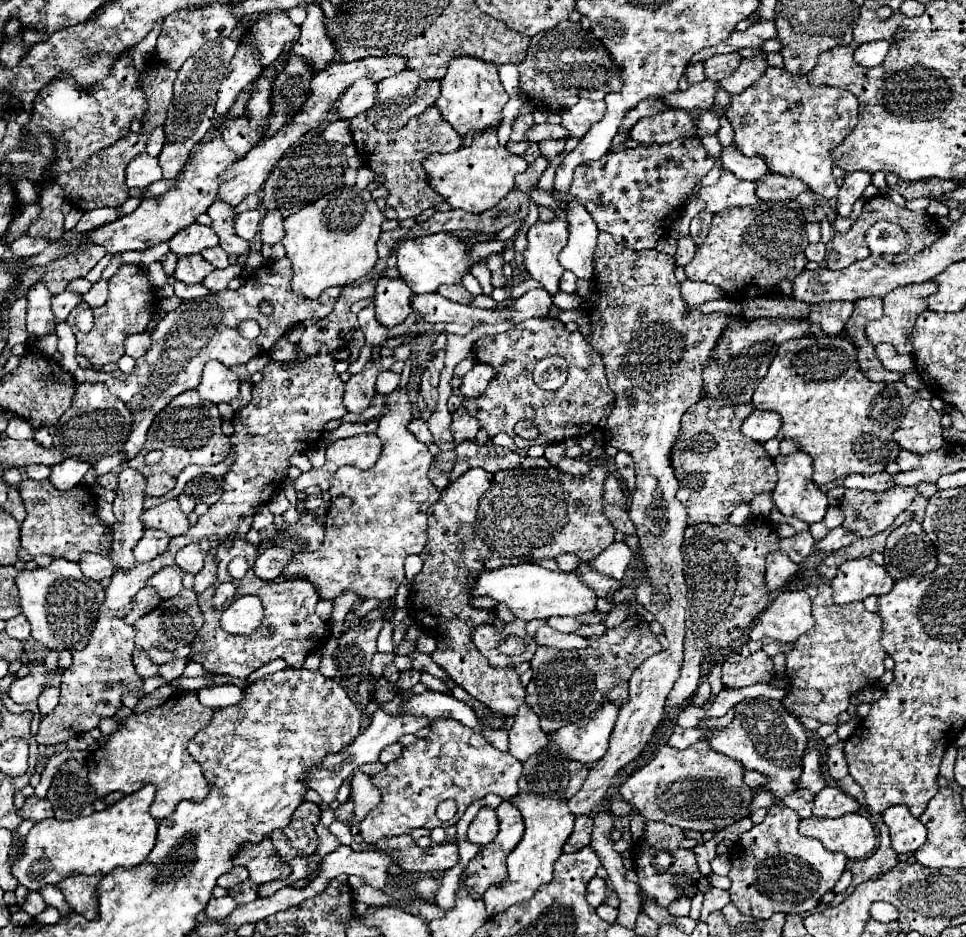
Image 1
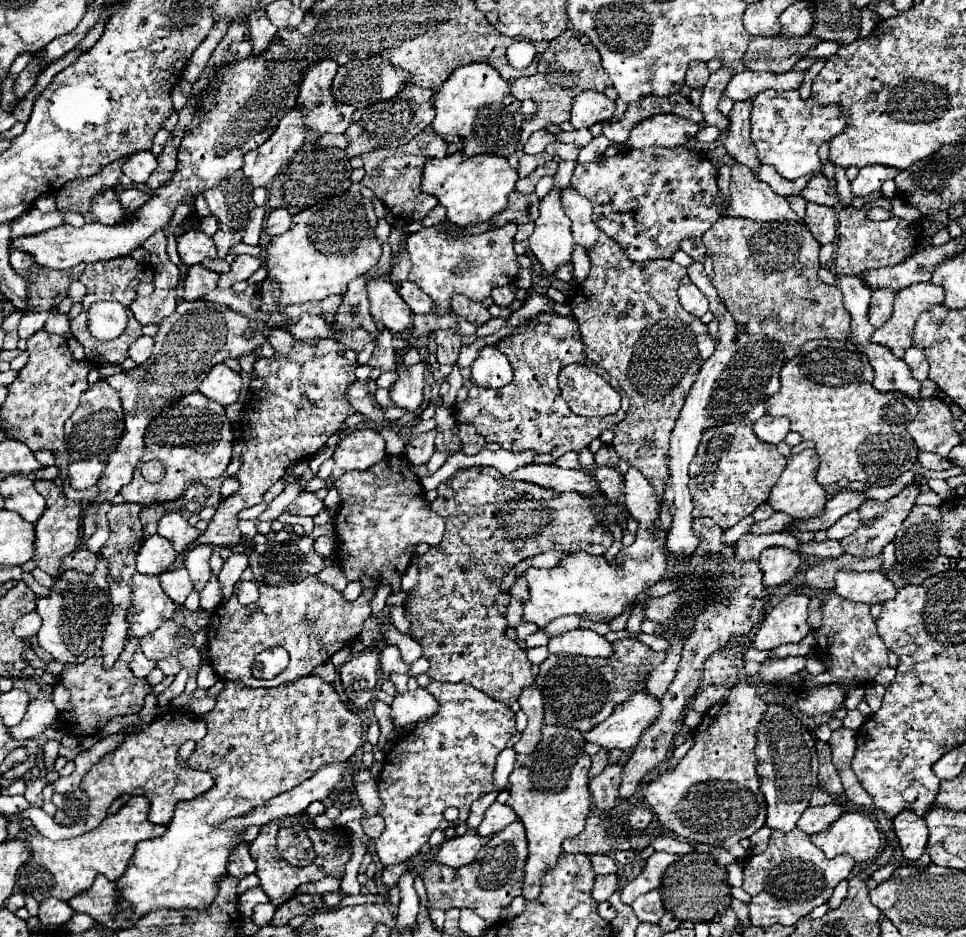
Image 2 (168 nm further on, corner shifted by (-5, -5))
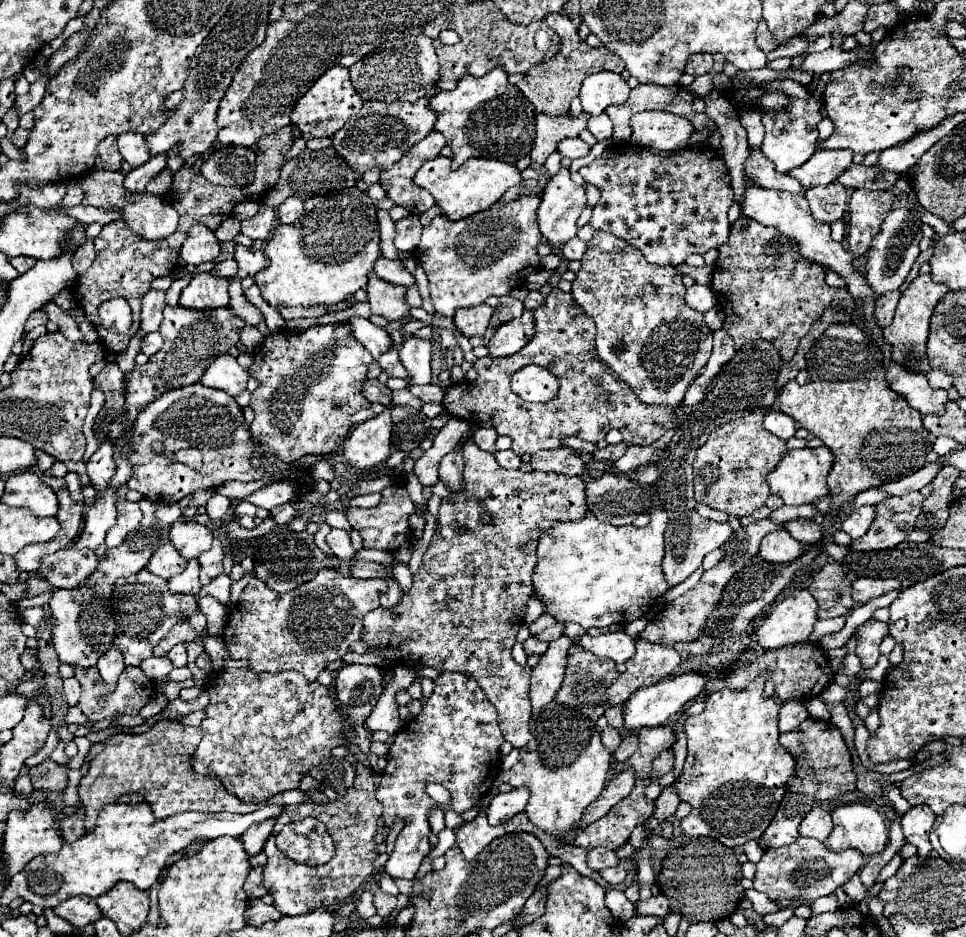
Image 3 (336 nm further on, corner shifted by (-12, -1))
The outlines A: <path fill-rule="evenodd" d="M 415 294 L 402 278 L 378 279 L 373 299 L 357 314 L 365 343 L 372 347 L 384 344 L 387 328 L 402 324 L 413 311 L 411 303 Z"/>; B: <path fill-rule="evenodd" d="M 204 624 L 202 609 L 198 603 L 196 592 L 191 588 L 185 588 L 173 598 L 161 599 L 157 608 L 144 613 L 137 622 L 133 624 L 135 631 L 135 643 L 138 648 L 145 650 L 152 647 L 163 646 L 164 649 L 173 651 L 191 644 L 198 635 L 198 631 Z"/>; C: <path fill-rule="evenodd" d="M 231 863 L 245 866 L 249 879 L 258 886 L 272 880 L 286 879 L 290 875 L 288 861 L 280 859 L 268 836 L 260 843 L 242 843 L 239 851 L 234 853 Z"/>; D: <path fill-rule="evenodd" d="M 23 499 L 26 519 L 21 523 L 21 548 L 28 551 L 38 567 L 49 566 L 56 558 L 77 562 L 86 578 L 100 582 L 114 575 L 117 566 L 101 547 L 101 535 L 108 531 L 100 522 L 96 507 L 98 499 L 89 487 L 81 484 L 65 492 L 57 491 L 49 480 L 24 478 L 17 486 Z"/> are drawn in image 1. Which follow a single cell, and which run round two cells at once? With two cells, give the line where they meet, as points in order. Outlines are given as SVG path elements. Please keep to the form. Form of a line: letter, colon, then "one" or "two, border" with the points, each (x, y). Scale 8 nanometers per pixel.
A: two, border (373, 298), (374, 315), (385, 327)
B: one
C: one
D: two, border (104, 551), (89, 552), (87, 550), (77, 562)

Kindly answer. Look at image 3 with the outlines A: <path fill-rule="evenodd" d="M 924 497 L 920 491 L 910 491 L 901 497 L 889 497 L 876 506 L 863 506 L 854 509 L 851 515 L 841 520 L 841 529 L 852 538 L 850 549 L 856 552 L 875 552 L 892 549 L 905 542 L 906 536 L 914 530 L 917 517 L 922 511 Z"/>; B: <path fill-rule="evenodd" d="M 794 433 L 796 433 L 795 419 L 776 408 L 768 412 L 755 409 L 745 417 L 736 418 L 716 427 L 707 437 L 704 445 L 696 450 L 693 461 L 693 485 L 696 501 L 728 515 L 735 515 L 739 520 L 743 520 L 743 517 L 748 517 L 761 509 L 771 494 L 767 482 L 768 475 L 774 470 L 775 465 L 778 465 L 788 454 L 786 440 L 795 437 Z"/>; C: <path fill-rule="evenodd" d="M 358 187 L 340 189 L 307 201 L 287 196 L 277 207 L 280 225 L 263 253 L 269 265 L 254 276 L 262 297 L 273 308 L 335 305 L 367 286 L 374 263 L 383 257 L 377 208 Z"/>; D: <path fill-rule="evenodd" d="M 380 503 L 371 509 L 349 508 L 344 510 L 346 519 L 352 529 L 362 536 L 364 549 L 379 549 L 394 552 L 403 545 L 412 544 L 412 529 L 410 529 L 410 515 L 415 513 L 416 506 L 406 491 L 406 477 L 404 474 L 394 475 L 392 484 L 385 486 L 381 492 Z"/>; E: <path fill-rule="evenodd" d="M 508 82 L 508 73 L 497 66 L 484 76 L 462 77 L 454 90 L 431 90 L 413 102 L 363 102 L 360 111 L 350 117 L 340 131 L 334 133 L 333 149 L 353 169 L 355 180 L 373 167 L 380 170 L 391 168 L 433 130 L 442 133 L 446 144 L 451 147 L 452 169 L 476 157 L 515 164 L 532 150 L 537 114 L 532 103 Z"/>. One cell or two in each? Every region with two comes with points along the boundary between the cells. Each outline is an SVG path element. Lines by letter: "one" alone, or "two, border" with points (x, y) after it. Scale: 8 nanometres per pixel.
A: two, border (875, 506), (873, 519), (867, 529), (860, 536), (852, 539)
B: two, border (765, 412), (762, 418), (762, 425), (773, 435), (785, 440)
C: two, border (303, 202), (304, 211), (300, 218), (290, 224), (282, 224)
D: one
E: two, border (438, 91), (428, 101), (428, 106), (436, 113), (434, 129)

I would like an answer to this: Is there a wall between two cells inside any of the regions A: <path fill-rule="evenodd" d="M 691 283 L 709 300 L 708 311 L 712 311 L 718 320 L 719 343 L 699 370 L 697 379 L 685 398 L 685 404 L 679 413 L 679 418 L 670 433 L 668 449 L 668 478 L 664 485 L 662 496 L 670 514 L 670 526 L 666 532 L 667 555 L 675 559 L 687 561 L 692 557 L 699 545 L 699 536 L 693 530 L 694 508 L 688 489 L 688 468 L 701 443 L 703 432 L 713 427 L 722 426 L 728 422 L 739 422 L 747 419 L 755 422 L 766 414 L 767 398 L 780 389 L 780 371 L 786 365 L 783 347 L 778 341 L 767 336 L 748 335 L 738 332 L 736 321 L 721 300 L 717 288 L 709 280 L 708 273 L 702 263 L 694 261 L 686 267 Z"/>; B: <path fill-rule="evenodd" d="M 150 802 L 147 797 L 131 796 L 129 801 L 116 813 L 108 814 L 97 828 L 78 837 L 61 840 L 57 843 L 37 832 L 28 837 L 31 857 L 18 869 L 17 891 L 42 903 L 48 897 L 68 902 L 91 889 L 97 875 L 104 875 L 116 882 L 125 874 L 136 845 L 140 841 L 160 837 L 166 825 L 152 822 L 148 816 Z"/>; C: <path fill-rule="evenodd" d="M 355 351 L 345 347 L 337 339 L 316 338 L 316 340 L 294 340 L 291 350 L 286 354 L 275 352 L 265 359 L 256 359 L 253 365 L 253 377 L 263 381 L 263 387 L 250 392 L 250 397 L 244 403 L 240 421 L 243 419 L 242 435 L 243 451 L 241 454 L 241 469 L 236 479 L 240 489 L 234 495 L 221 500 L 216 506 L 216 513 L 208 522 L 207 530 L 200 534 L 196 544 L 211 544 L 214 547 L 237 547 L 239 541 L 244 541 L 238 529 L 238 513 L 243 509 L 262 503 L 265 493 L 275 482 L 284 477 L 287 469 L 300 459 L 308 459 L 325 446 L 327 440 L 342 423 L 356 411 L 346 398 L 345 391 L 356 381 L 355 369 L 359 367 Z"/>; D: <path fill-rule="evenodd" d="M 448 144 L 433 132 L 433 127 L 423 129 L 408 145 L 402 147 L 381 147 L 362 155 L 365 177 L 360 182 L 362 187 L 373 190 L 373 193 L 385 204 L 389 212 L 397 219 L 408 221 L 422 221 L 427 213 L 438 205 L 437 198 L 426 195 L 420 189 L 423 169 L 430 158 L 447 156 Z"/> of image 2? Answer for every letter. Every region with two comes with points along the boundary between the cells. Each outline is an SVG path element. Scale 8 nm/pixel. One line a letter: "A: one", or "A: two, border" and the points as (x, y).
A: one
B: one
C: one
D: one

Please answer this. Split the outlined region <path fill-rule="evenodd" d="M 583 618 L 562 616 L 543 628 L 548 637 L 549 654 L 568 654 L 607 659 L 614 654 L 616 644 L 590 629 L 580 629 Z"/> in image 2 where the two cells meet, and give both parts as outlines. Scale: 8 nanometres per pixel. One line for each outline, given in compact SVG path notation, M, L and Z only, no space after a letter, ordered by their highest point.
M562 616L543 628L545 636L548 638L555 637L558 635L564 635L568 631L580 628L583 625L583 618L579 616Z
M577 628L564 635L548 638L549 654L568 654L607 659L614 654L616 644L590 629Z

